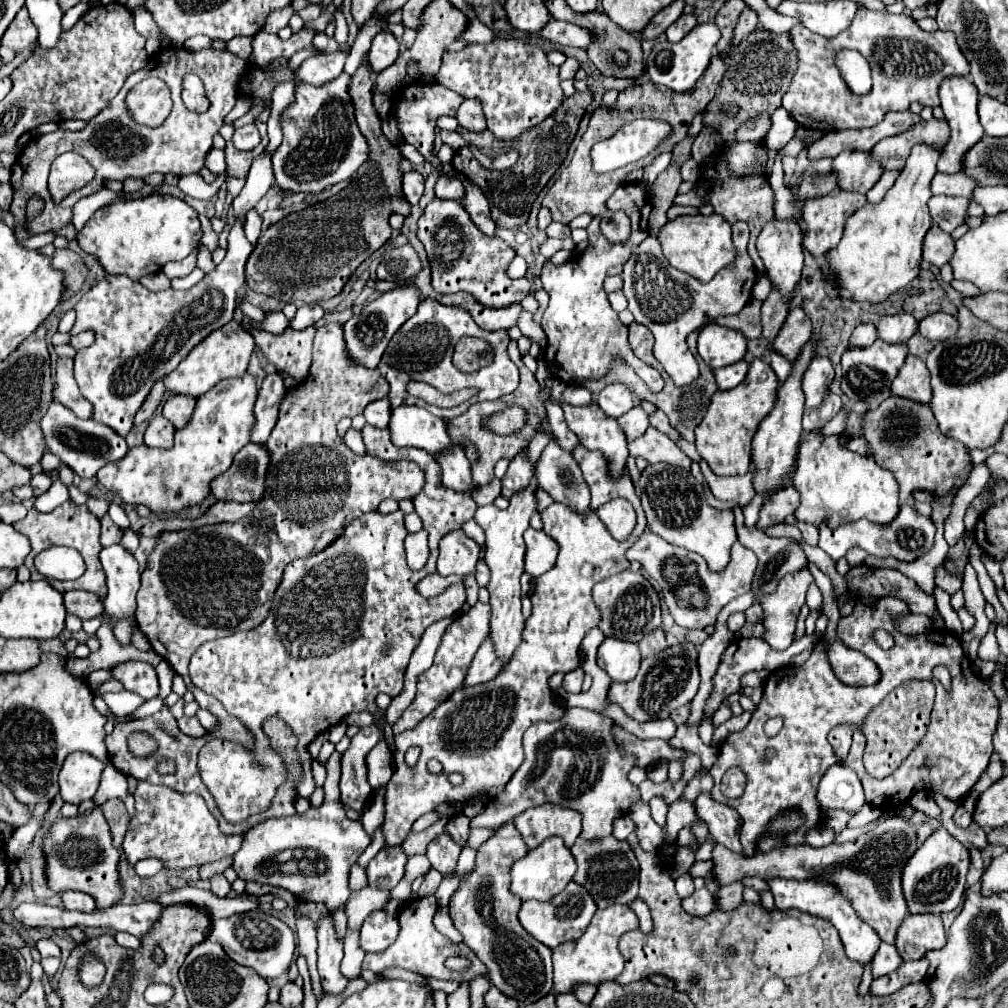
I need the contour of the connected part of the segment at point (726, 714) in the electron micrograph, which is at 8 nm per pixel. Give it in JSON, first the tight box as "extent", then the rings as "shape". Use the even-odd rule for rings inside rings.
{"extent":[712,700,732,728],"shape":[[[727,700],[723,701],[719,706],[719,709],[714,713],[712,725],[714,728],[724,723],[727,719],[732,716],[732,711]]]}

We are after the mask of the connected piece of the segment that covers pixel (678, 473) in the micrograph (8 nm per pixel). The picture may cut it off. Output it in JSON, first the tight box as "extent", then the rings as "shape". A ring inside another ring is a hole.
{"extent":[639,463,737,571],"shape":[[[667,463],[647,465],[639,481],[639,497],[649,529],[671,545],[699,553],[713,571],[723,571],[731,561],[731,545],[737,541],[735,515],[731,509],[717,511],[703,501],[703,485],[687,471]]]}

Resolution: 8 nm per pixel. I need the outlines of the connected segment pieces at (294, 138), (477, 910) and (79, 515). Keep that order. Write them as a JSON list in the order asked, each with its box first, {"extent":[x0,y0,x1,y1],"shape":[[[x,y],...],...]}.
[{"extent":[273,71,369,193],"shape":[[[345,71],[319,87],[303,83],[295,89],[295,103],[283,115],[283,143],[273,155],[275,181],[283,191],[321,193],[323,189],[351,179],[351,175],[367,161],[369,149],[361,135],[353,101],[349,95],[351,75]]]},{"extent":[449,825,553,1005],"shape":[[[505,825],[477,851],[477,863],[467,881],[455,891],[449,901],[449,911],[455,929],[463,935],[463,943],[487,965],[489,981],[521,1005],[535,1003],[545,997],[553,987],[551,949],[535,941],[519,923],[517,911],[521,899],[509,889],[511,865],[527,853],[527,845],[519,841],[517,831]]]},{"extent":[13,501,107,597],"shape":[[[67,501],[61,507],[53,509],[51,513],[41,513],[37,509],[31,509],[27,513],[27,517],[21,519],[21,521],[17,521],[17,523],[13,523],[13,527],[15,527],[15,531],[23,533],[31,541],[31,553],[27,555],[27,561],[25,561],[25,567],[31,571],[31,581],[39,579],[39,571],[33,567],[33,557],[37,553],[41,553],[43,549],[47,549],[47,545],[69,545],[69,547],[75,547],[83,555],[85,565],[87,565],[85,575],[81,575],[75,581],[49,581],[49,583],[57,591],[61,591],[61,593],[67,593],[69,589],[83,589],[83,591],[95,593],[97,597],[105,597],[107,595],[105,573],[103,573],[103,567],[101,567],[101,561],[99,561],[99,551],[101,551],[101,543],[99,543],[99,519],[85,505],[75,505],[73,501]]]}]

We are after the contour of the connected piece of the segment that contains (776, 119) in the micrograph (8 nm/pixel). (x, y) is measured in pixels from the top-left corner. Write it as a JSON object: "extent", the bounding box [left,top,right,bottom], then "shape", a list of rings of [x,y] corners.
{"extent":[765,106,797,152],"shape":[[[780,106],[771,117],[772,126],[765,137],[765,146],[779,152],[793,138],[797,122]]]}

